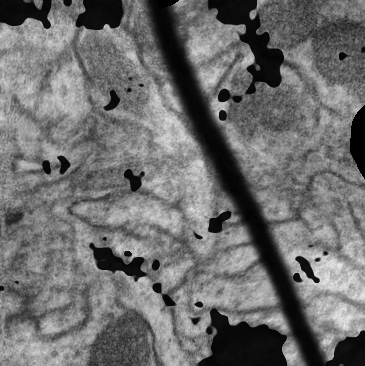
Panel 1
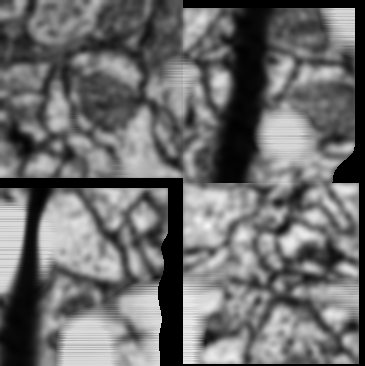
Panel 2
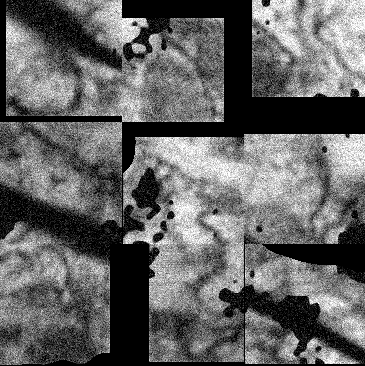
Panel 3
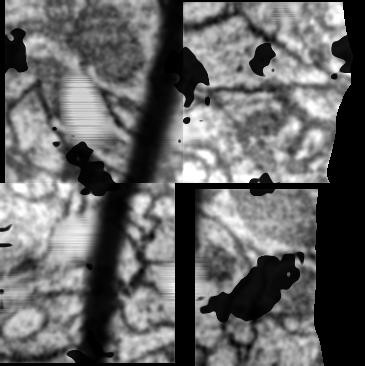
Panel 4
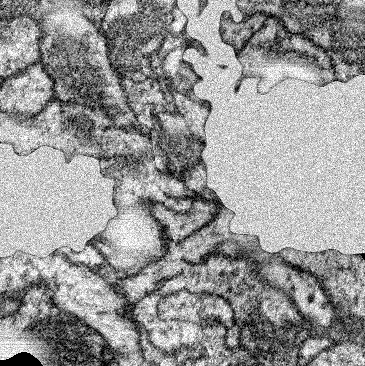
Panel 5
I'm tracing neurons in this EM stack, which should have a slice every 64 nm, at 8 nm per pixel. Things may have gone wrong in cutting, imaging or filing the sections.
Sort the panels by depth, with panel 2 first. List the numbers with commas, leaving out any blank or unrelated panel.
2, 4, 1, 5, 3

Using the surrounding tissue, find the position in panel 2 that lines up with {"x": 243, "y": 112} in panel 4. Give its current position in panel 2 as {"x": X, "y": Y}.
{"x": 63, "y": 297}

